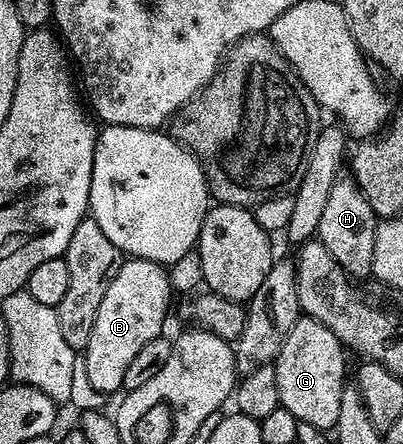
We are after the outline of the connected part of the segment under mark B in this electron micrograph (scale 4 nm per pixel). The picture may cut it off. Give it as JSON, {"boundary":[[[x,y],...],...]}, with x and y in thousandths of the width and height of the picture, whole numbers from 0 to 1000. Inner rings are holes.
{"boundary":[[[305,583],[298,617],[278,626],[278,644],[258,660],[238,725],[228,734],[228,761],[208,788],[213,802],[213,856],[243,883],[303,883],[308,840],[328,804],[377,761],[404,755],[412,700],[422,694],[422,615],[409,601],[375,586]]]}

